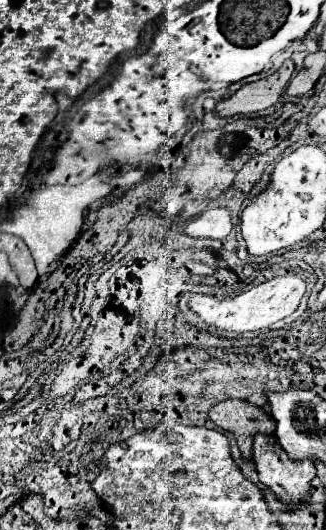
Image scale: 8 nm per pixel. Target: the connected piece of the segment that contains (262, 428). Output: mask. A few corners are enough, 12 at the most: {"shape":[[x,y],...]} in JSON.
{"shape":[[241,399],[213,405],[209,417],[235,435],[245,461],[253,435],[275,433],[263,409]]}

